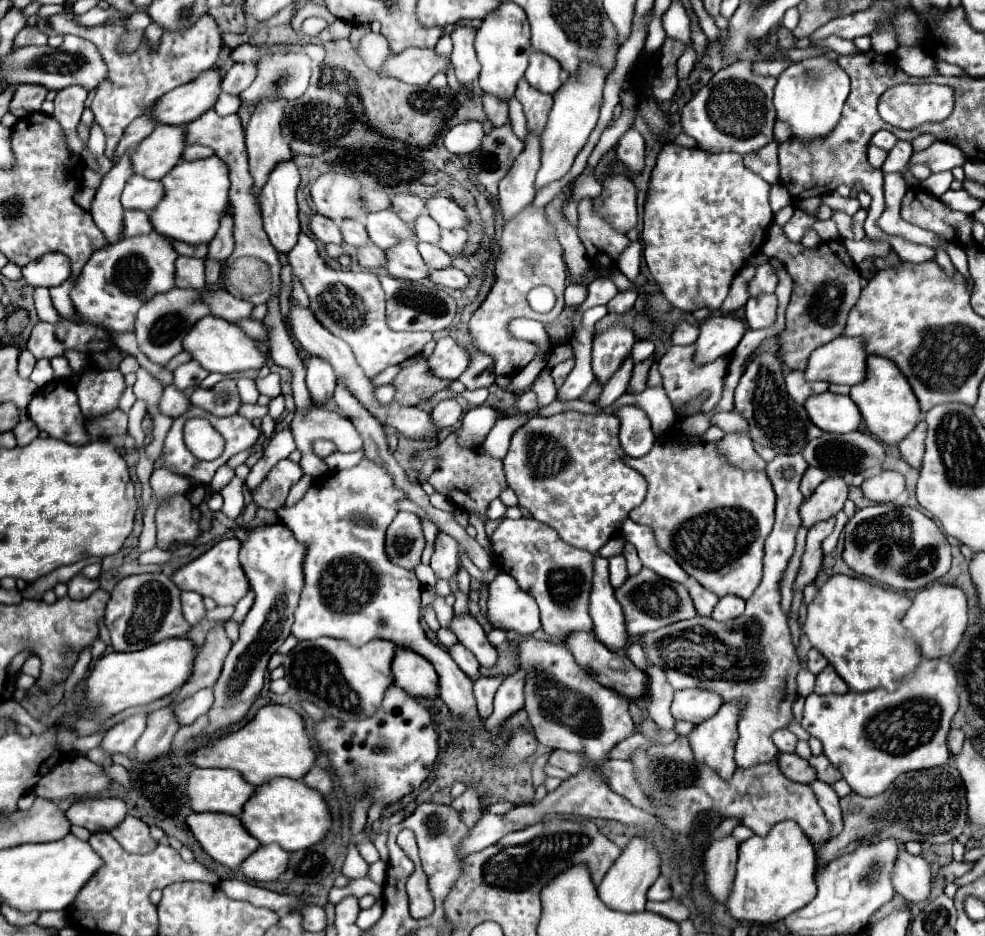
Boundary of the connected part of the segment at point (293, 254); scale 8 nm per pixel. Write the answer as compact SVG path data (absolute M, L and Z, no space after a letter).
M300 233L296 247L288 255L292 275L302 283L310 297L310 311L332 335L346 341L356 355L358 365L368 377L376 377L390 365L398 365L422 353L432 333L400 333L392 331L384 315L384 293L380 291L378 275L370 271L332 269L316 249L316 241Z

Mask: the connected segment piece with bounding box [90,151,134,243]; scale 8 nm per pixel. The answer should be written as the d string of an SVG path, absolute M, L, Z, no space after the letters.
M126 151L124 157L110 169L110 173L102 177L102 183L90 207L90 215L94 217L94 223L100 227L100 231L106 235L110 243L120 239L120 223L124 213L120 195L132 173L134 171L130 165L130 151Z

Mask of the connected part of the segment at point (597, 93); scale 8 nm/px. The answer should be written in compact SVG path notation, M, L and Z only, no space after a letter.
M582 63L580 71L572 77L568 77L564 81L562 89L556 91L554 107L548 115L548 125L540 137L540 141L542 141L542 165L540 165L538 175L536 175L536 185L534 185L536 191L550 185L552 181L562 179L570 171L576 153L582 149L582 145L586 143L588 135L592 133L592 129L598 121L598 111L600 111L600 103L602 103L602 89L604 89L606 75L608 73L602 67L592 67L592 63Z

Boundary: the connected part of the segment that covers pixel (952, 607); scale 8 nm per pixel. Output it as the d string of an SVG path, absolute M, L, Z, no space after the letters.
M934 583L930 587L922 589L914 597L908 613L904 615L902 625L920 645L924 659L950 657L956 651L956 647L960 645L964 631L968 627L968 601L966 601L964 591L960 587L952 587L948 583Z

